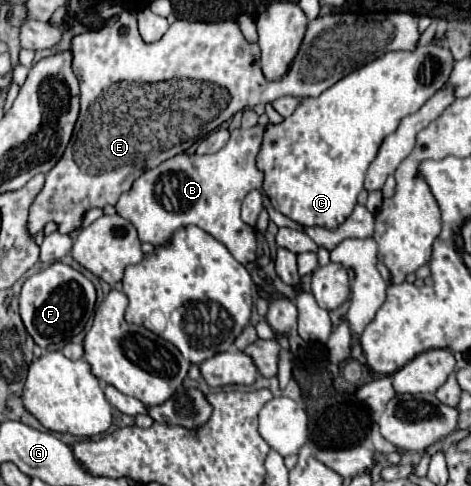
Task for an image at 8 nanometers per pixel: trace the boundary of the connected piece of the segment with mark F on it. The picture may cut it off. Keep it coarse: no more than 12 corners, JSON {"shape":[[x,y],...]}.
{"shape":[[53,262],[25,280],[19,310],[41,348],[93,316],[95,286]]}

